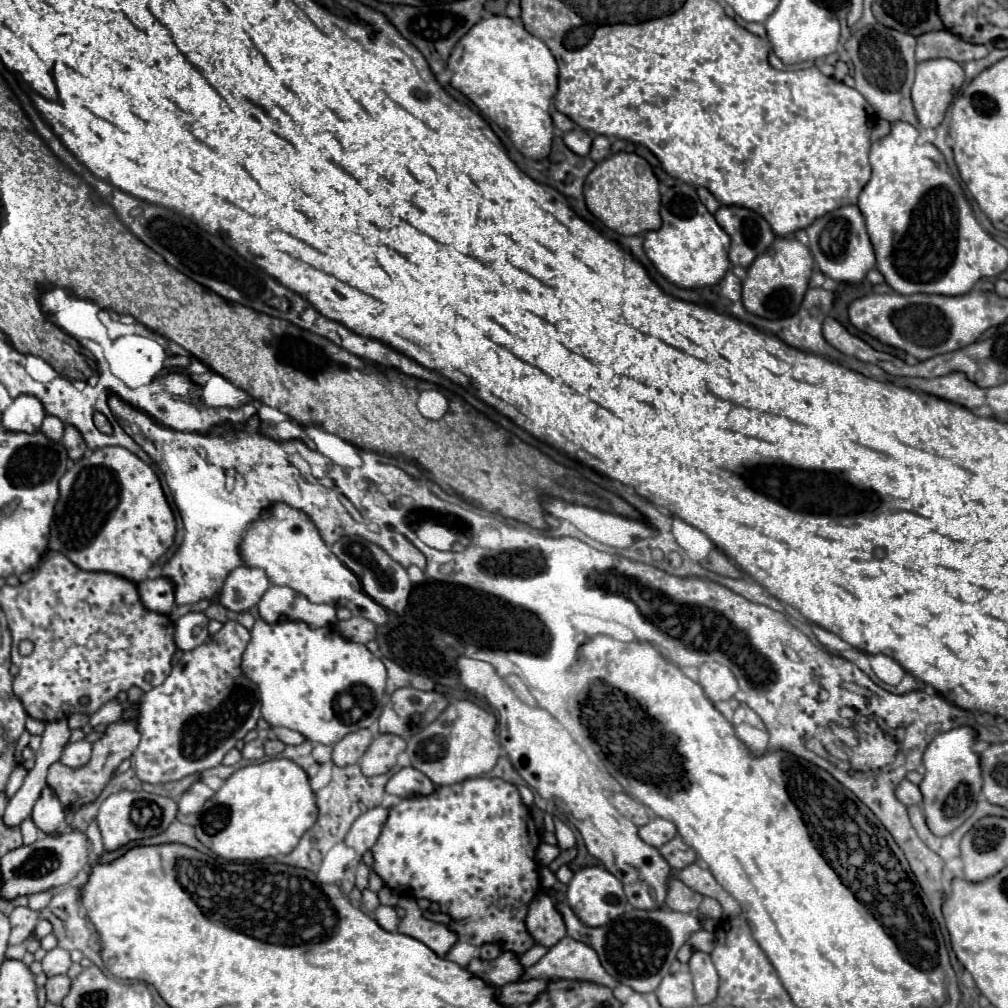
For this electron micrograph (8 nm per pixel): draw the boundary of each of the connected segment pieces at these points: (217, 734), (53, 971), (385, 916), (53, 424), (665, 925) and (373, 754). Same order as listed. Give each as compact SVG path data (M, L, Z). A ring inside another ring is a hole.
M226 622L214 636L210 636L196 650L184 652L164 684L152 688L140 698L142 708L138 730L142 734L142 740L136 752L132 754L132 764L142 782L150 784L172 782L220 766L224 754L232 750L236 742L246 736L248 730L256 728L256 722L260 718L260 694L256 690L256 684L252 684L240 672L240 656L248 642L250 632L242 624Z
M54 948L50 952L46 952L44 960L42 960L42 972L50 978L50 976L58 976L58 974L66 974L70 968L72 960L70 960L70 952L62 950L62 948Z
M378 906L374 910L374 920L386 930L386 932L394 932L398 926L398 914L394 908L390 906Z
M48 414L48 416L44 418L44 422L42 422L42 430L44 430L44 434L48 434L48 438L60 440L62 434L64 434L64 422L62 422L60 418Z
M558 902L558 910L564 916L568 936L584 942L590 948L594 948L596 942L596 954L600 956L600 964L604 966L604 970L608 970L608 974L612 974L620 984L626 984L640 994L648 994L658 988L660 980L670 972L670 966L676 960L676 950L690 938L690 934L698 930L714 932L718 924L718 920L714 918L700 918L696 914L670 910L630 910L616 918L616 922L612 924L590 928L576 918L566 902Z
M380 734L370 748L360 758L360 768L364 776L386 774L394 764L396 756L406 748L406 742L394 734Z

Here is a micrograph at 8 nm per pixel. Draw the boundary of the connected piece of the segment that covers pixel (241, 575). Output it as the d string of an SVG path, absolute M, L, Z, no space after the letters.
M238 566L224 580L224 586L216 594L216 604L232 612L246 612L254 604L258 604L258 600L268 588L270 588L270 580L264 574L264 570Z

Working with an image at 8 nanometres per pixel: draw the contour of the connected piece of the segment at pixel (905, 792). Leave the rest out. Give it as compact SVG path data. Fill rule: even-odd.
M902 780L902 782L896 786L894 794L896 794L896 798L898 798L902 804L906 804L906 806L912 806L912 804L920 804L920 802L922 802L922 794L920 794L918 786L912 784L912 782L908 782L908 780Z

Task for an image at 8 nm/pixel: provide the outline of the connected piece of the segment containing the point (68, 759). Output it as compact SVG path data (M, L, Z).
M86 740L68 744L62 752L62 764L70 766L70 768L82 768L82 766L88 764L90 752L92 752L92 744L86 742Z

